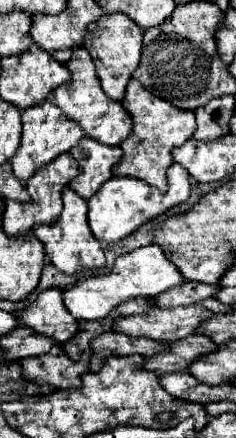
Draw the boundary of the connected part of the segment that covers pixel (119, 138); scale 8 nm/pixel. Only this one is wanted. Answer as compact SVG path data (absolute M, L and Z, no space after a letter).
M83 46L79 50L75 50L71 60L67 62L67 68L71 72L73 84L71 86L59 86L59 88L53 90L55 106L59 106L61 112L71 122L79 124L81 130L85 132L85 136L95 138L97 142L103 142L107 146L119 146L131 134L131 130L133 130L131 116L127 114L127 110L119 102L111 102L111 98L107 98L103 94L103 90L99 86L95 64L93 64L91 56L87 54L87 50Z

